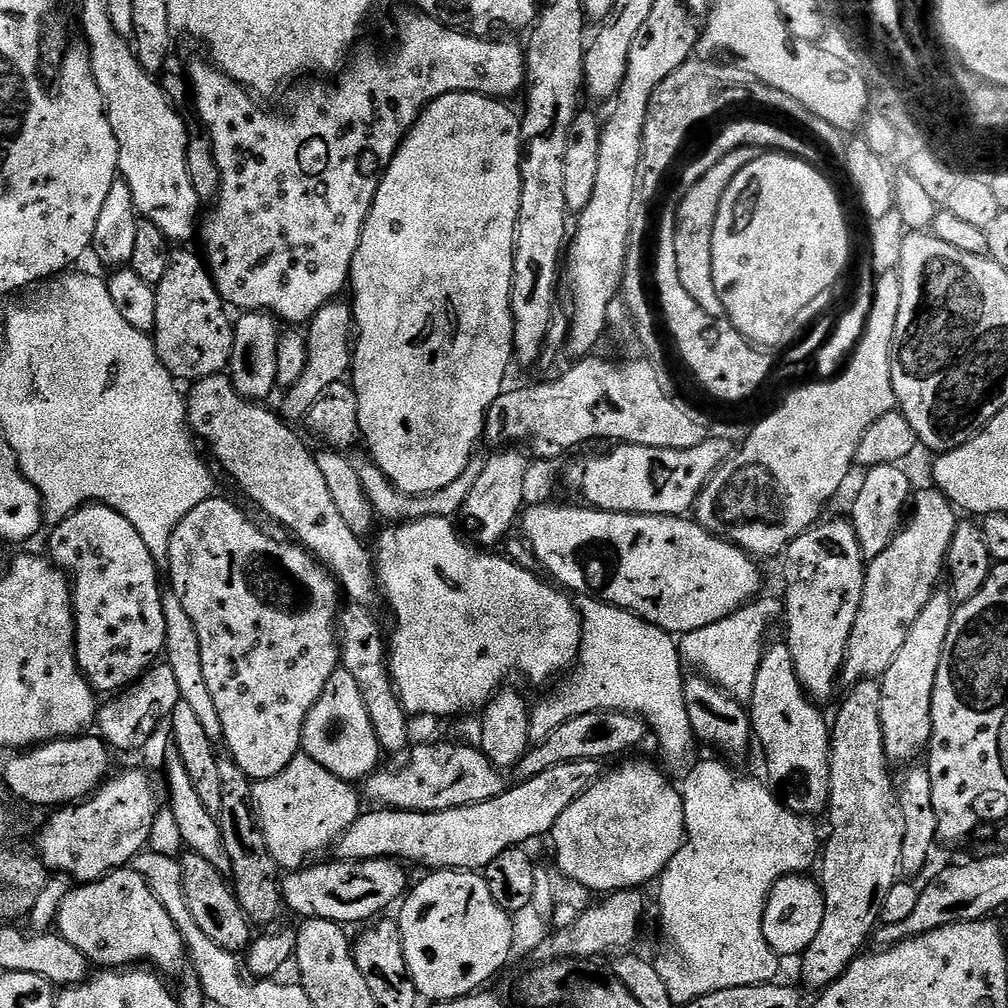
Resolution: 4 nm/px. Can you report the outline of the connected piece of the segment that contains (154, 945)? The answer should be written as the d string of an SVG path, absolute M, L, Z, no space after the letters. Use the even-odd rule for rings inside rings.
M132 866L117 868L91 884L73 887L58 910L55 927L70 946L78 946L93 965L100 964L96 966L105 969L145 964L171 978L190 964L178 926L174 926L166 906L158 902L152 888Z

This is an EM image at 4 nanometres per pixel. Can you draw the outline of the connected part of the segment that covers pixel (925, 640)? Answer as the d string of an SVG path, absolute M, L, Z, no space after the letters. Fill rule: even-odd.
M951 591L933 592L914 626L910 626L902 650L898 650L894 662L890 662L880 680L884 749L893 765L907 765L911 756L923 757L928 751L928 743L932 740L932 691L942 662L942 650L946 646L946 634L950 634L953 611Z

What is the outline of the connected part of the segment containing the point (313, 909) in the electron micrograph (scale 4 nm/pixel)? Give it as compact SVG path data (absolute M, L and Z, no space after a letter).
M395 859L329 860L329 864L313 863L289 871L283 877L282 891L289 913L297 912L304 920L329 920L345 926L363 925L375 921L384 914L379 912L386 911L392 903L395 905L409 891L408 872L404 869L407 867Z

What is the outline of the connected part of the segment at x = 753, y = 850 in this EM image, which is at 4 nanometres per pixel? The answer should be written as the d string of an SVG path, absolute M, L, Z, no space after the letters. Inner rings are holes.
M701 759L688 771L682 780L682 795L686 814L684 845L658 880L660 924L676 952L654 960L658 975L676 1006L687 1006L718 990L770 984L779 977L776 975L780 972L781 957L764 937L764 908L768 895L783 876L807 873L822 852L822 832L820 836L809 817L800 816L781 804L779 796L767 783L740 780L738 773L716 760Z

